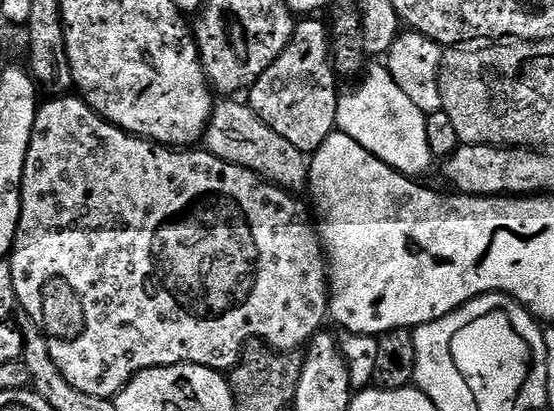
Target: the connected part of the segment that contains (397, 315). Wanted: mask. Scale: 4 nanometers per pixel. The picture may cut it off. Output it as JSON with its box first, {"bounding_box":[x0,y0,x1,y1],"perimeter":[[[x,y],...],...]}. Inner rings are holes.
{"bounding_box":[309,132,487,336],"perimeter":[[[342,132],[331,133],[330,136],[309,158],[309,187],[313,214],[318,225],[322,227],[321,238],[325,243],[325,253],[329,263],[329,314],[339,326],[344,326],[351,334],[372,334],[378,336],[390,330],[416,328],[427,322],[437,321],[464,306],[469,300],[487,294],[487,196],[473,194],[438,194],[427,186],[418,186],[414,177],[401,174],[391,166],[387,166],[377,156],[370,154],[357,140],[353,140]]]}

